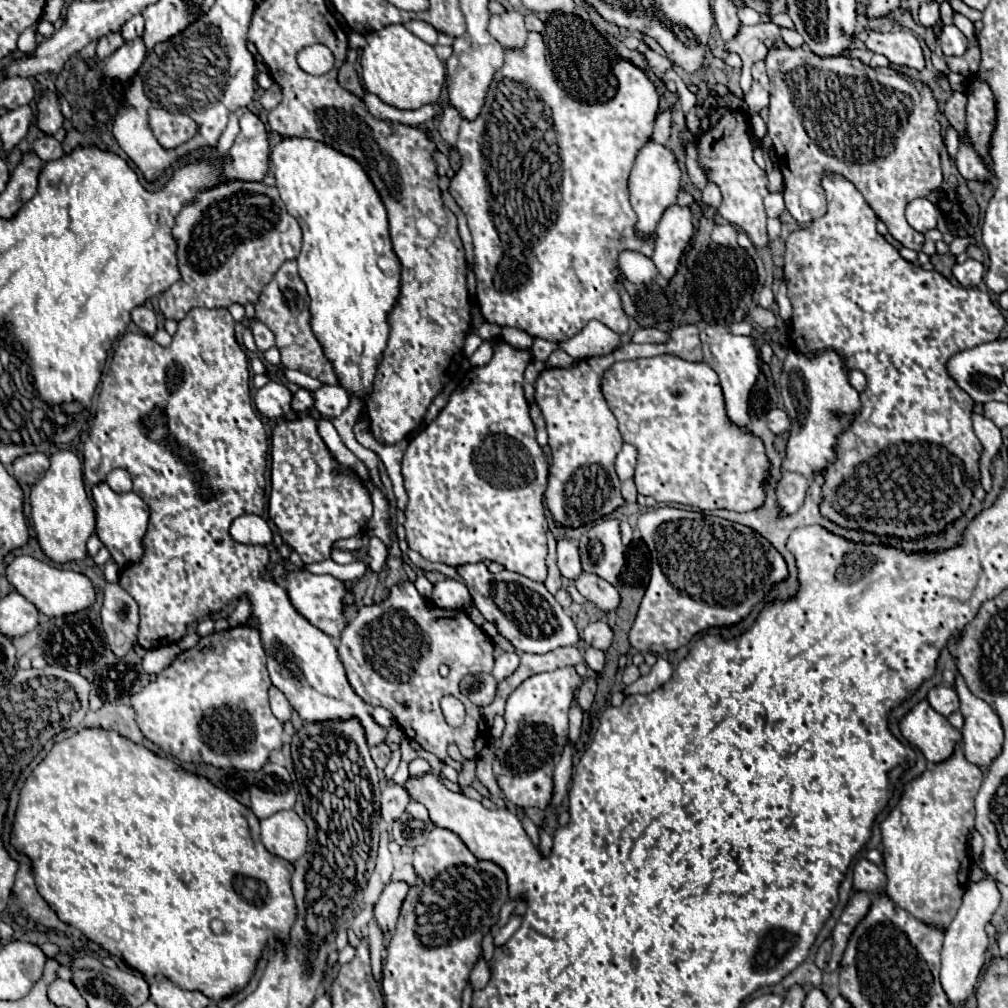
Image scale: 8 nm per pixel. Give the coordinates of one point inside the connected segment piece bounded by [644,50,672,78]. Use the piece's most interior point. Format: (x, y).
(659, 64)

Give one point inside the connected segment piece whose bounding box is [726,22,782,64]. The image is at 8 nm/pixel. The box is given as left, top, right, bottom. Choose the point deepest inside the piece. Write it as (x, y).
(749, 45)

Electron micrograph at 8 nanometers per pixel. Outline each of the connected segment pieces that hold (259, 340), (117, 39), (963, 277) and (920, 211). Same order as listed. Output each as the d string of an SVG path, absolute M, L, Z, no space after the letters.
M252 320L252 334L260 352L266 352L268 348L274 346L274 334L266 326L262 326L262 322Z
M110 32L110 34L102 36L98 40L98 48L96 48L96 54L98 54L100 62L104 62L114 50L118 50L118 46L122 46L122 42L124 42L124 38L122 38L120 32Z
M968 258L964 264L956 264L954 266L954 276L956 280L964 286L964 288L974 288L982 282L984 276L984 266L972 258Z
M916 198L906 206L906 220L918 232L928 232L936 228L936 206L926 198Z

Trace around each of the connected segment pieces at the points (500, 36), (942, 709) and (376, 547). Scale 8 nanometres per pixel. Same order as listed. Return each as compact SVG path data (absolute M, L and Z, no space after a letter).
M506 10L504 14L492 14L490 16L490 26L488 32L504 46L504 48L514 48L514 46L524 46L526 42L526 26L524 26L524 14L518 10Z
M948 684L932 688L928 692L928 702L942 716L950 716L952 712L958 712L958 706L960 706L956 690L952 686L948 686Z
M370 538L370 546L368 546L368 568L372 572L380 572L382 566L386 562L386 556L388 556L388 548L382 540L378 538Z

